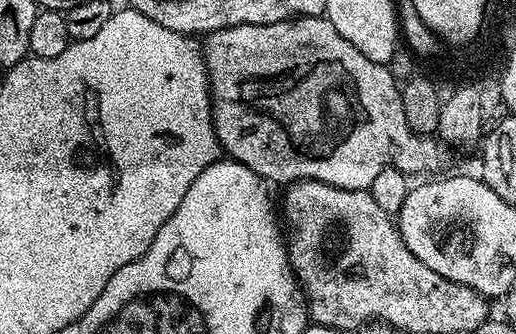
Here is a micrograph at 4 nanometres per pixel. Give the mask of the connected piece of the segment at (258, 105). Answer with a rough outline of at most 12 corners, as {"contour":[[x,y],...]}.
{"contour":[[324,17],[204,39],[218,146],[267,184],[434,171]]}

